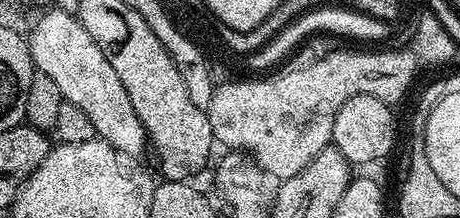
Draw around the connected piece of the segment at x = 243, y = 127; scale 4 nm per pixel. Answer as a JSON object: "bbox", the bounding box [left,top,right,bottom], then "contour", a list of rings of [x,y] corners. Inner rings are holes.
{"bbox":[207,48,419,180],"contour":[[[373,48],[369,50],[333,50],[330,52],[330,54],[325,54],[322,56],[322,58],[313,58],[310,60],[310,62],[297,62],[294,64],[294,66],[289,66],[290,64],[282,65],[280,68],[274,69],[272,73],[270,73],[268,76],[253,76],[250,77],[250,82],[239,82],[239,80],[232,80],[229,83],[224,83],[222,86],[216,87],[213,91],[213,95],[211,96],[211,104],[209,105],[209,109],[207,111],[209,115],[209,123],[211,124],[211,132],[213,133],[214,139],[218,143],[221,142],[223,145],[225,145],[225,148],[228,148],[230,151],[240,151],[244,152],[246,155],[248,155],[249,158],[251,158],[254,162],[259,165],[260,169],[264,171],[264,173],[267,175],[274,174],[275,177],[277,177],[277,180],[284,180],[287,178],[290,178],[291,176],[295,176],[295,172],[303,172],[303,168],[307,168],[307,164],[311,164],[311,160],[315,160],[315,156],[319,156],[319,152],[323,152],[323,148],[327,148],[333,140],[333,129],[335,128],[335,116],[339,116],[339,108],[343,108],[343,104],[347,104],[347,100],[351,100],[355,96],[375,96],[379,100],[383,100],[384,102],[388,102],[390,104],[398,104],[397,102],[401,102],[405,98],[405,93],[409,90],[409,85],[413,82],[413,77],[416,76],[417,73],[419,73],[419,67],[417,63],[415,62],[415,57],[411,54],[411,52],[408,50],[407,52],[397,52],[394,48],[387,48],[387,50],[375,50],[379,48]]]}

